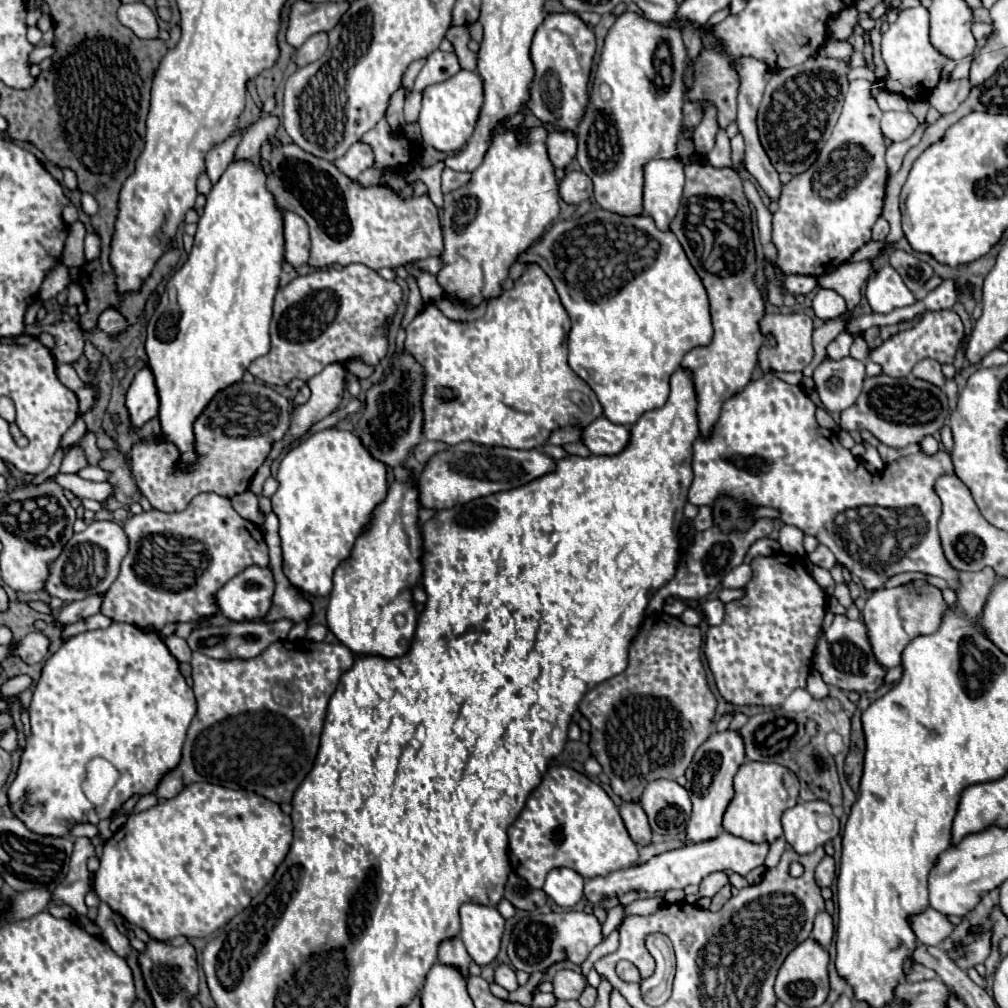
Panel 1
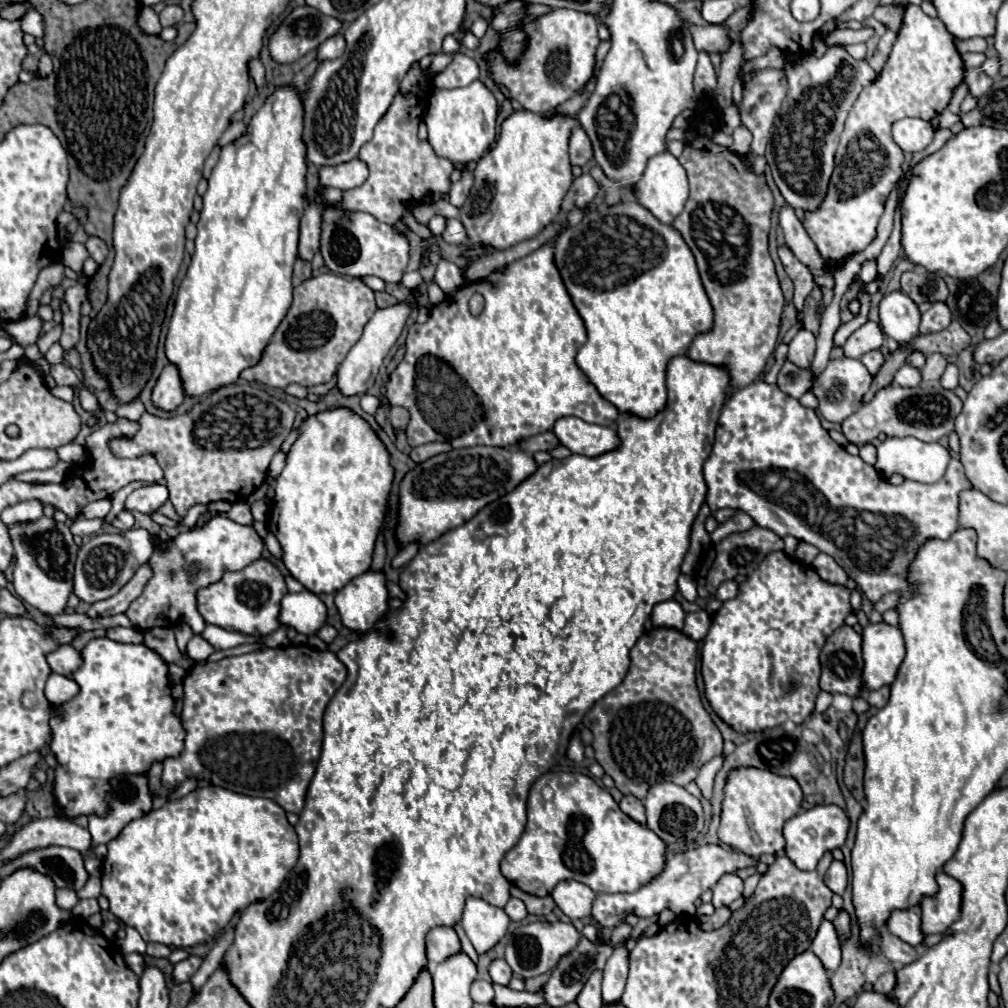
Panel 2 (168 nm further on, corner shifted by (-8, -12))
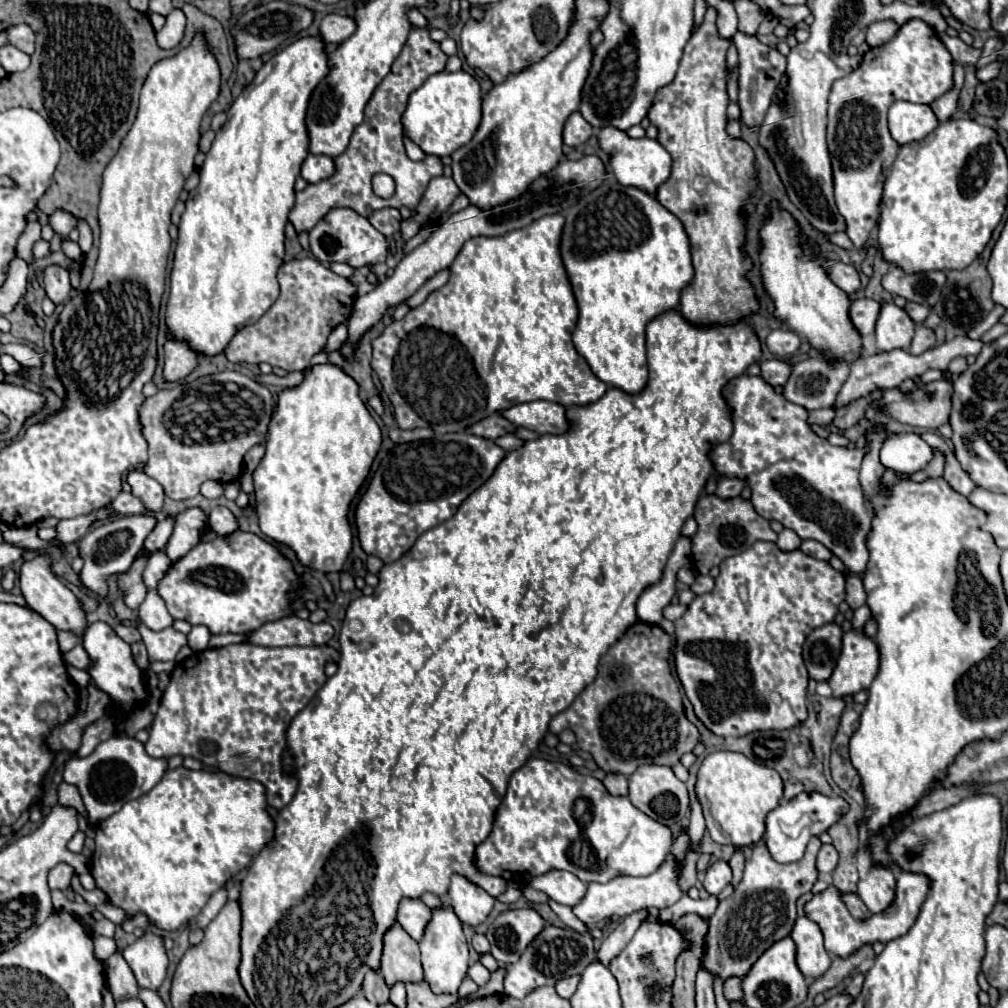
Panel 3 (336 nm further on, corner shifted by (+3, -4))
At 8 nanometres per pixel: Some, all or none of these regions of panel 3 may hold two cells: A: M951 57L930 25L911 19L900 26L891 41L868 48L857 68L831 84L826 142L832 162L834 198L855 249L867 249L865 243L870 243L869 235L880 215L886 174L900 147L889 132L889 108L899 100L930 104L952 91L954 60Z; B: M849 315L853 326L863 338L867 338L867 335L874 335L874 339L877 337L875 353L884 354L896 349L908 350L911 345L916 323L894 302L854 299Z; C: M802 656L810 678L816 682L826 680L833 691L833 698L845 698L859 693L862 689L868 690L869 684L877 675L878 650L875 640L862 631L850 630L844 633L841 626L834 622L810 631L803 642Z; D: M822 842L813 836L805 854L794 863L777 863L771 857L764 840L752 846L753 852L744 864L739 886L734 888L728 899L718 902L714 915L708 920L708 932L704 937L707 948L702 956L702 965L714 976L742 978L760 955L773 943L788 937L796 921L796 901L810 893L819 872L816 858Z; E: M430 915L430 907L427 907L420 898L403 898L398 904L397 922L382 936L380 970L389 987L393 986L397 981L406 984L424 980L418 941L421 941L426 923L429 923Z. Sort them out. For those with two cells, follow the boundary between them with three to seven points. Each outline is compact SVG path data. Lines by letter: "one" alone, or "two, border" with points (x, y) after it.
A: one
B: two, border (881, 302), (875, 323), (874, 335)
C: two, border (844, 633), (841, 636), (840, 653), (830, 675), (825, 679)
D: one
E: two, border (397, 922), (406, 932), (417, 941)

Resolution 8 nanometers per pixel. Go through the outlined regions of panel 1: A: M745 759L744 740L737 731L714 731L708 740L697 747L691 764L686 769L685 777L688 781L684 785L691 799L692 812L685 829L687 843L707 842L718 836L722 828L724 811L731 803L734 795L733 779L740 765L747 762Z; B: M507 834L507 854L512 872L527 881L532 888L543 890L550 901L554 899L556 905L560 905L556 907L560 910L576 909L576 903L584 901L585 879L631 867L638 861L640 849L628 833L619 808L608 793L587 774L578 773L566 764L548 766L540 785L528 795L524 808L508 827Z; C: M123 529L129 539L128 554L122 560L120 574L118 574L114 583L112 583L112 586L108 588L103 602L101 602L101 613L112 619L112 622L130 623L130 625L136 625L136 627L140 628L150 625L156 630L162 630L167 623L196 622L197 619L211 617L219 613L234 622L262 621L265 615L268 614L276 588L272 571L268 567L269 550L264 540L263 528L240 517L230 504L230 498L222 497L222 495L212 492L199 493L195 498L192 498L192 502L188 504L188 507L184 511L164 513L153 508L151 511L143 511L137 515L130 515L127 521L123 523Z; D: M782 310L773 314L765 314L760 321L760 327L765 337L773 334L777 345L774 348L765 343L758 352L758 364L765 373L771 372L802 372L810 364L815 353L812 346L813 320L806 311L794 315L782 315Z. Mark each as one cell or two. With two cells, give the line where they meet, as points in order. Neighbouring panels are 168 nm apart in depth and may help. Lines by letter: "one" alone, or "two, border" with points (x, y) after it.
A: one
B: two, border (584, 879), (571, 868), (556, 867), (545, 876), (544, 882), (540, 887), (541, 889)
C: two, border (267, 566), (249, 565), (237, 574), (234, 574), (214, 594), (214, 603), (219, 612)
D: one

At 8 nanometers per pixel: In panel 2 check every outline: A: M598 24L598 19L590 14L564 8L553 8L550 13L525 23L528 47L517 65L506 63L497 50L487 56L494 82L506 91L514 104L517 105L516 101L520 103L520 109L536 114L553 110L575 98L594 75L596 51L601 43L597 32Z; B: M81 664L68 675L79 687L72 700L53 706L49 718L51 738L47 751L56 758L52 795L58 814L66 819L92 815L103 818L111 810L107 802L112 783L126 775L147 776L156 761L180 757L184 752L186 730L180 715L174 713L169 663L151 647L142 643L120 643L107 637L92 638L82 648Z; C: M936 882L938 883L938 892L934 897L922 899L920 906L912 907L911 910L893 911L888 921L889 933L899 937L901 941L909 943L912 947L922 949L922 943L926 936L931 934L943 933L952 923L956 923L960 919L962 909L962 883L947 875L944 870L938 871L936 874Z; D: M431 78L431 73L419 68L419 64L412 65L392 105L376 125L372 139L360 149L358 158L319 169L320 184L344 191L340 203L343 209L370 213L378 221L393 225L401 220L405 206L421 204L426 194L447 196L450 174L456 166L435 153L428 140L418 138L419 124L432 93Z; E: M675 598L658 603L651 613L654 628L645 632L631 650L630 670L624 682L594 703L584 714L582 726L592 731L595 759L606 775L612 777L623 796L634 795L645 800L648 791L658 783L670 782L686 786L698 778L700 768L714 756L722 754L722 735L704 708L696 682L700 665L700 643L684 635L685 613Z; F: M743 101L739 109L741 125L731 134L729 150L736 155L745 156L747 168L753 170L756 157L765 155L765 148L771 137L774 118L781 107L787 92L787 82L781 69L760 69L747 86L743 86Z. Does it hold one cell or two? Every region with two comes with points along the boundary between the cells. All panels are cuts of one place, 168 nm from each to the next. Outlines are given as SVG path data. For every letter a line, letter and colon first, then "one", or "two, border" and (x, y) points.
A: one
B: one
C: two, border (919, 906), (921, 911), (921, 930), (926, 935)
D: two, border (358, 158), (367, 166), (367, 177), (358, 186), (347, 189), (344, 192)
E: two, border (654, 627), (667, 626), (676, 628), (681, 632)
F: two, border (741, 123), (752, 136), (746, 156)

